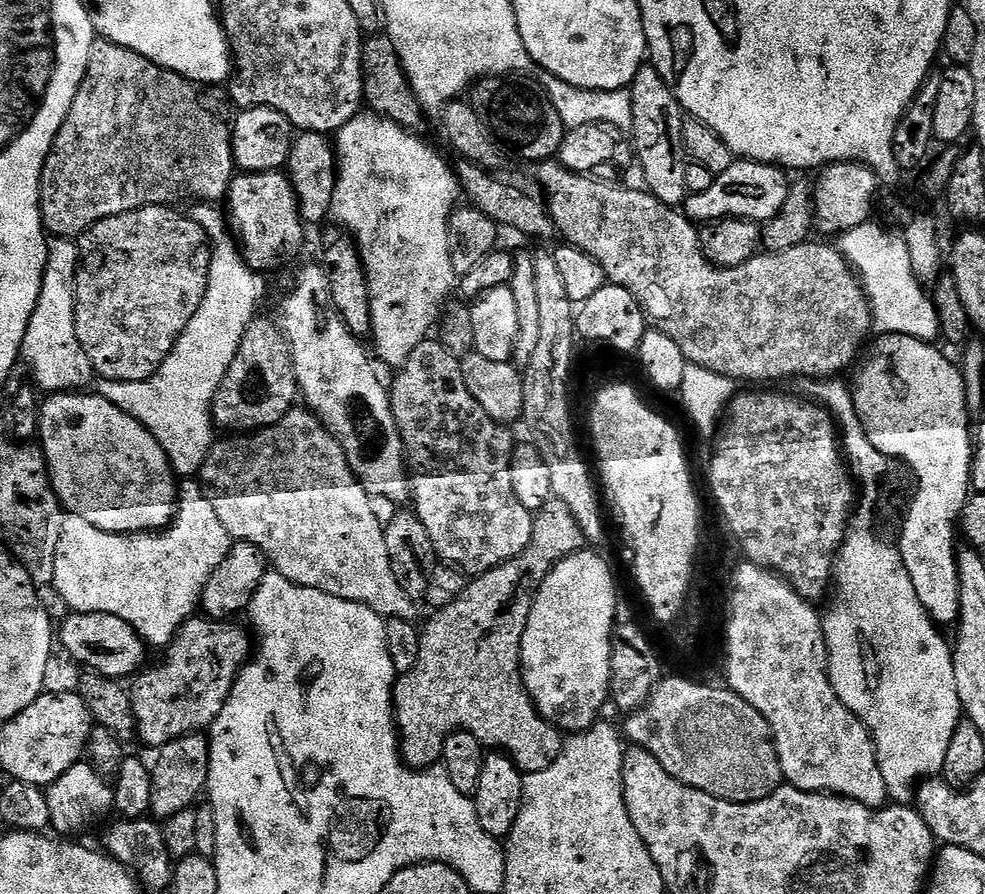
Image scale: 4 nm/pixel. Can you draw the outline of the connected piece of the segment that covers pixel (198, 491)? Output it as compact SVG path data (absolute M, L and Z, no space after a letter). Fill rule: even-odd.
M188 478L179 485L176 510L167 528L135 534L103 532L81 517L73 515L65 519L64 527L57 539L56 561L54 562L54 591L69 604L73 613L101 612L114 618L122 618L136 631L141 641L153 644L157 650L172 643L177 628L193 615L201 603L206 582L222 566L228 553L233 551L231 534L218 522L212 500L202 487L201 481Z

